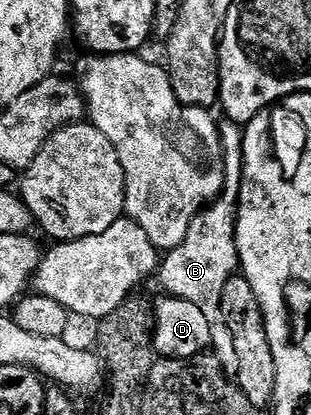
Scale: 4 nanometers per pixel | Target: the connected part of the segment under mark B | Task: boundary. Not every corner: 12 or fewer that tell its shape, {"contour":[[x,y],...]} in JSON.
{"contour":[[199,228],[162,257],[164,293],[208,314],[240,267],[231,236]]}

